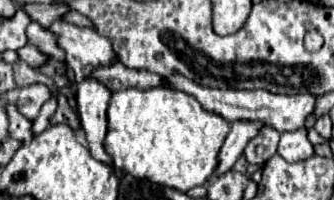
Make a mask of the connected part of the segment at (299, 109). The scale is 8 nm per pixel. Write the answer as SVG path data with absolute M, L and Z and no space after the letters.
M175 73L171 77L165 79L167 87L177 89L177 91L185 91L189 95L193 95L201 107L205 111L217 113L221 115L225 121L259 121L267 127L273 127L275 131L297 131L301 127L305 127L305 119L309 115L313 115L315 111L315 103L317 97L311 93L299 93L299 95L275 95L269 93L265 89L257 89L257 91L237 91L237 89L211 89L211 87L201 87L199 83L193 83L191 79Z

